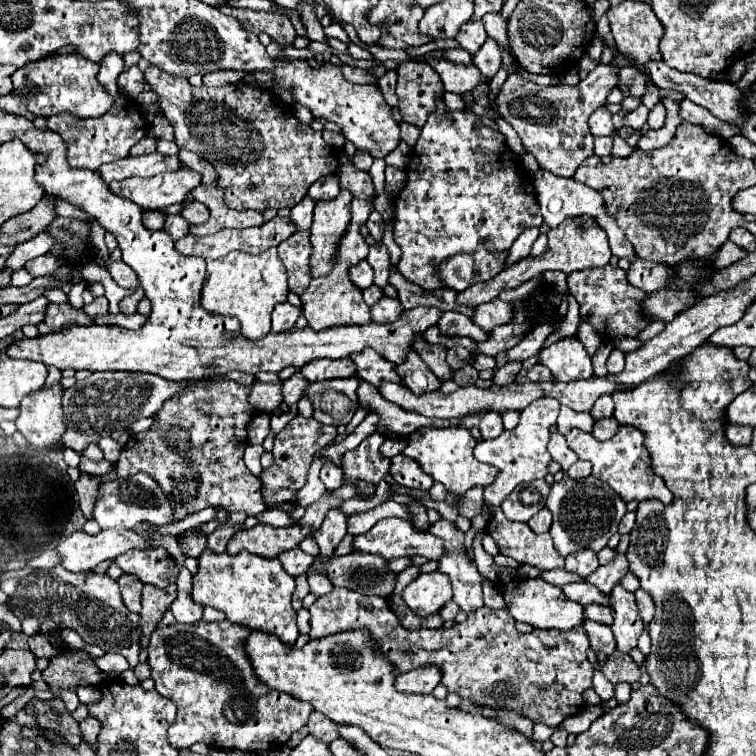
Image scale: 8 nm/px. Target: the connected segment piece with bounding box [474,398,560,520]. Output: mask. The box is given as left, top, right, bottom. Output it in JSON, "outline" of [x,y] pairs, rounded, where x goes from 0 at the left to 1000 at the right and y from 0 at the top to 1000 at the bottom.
{"outline":[[[728,526],[709,529],[709,534],[701,534],[701,540],[688,545],[688,561],[680,569],[675,569],[675,571],[667,569],[664,577],[651,579],[651,582],[635,582],[630,587],[627,603],[635,611],[643,611],[643,614],[651,614],[659,619],[659,630],[653,632],[653,638],[640,646],[640,677],[638,677],[638,683],[643,688],[646,688],[651,672],[661,669],[664,661],[685,640],[712,635],[712,632],[720,632],[725,627],[725,614],[730,611],[730,603],[722,595],[722,587],[728,582],[728,563],[738,553],[738,542],[741,542],[738,529],[728,529]]]}

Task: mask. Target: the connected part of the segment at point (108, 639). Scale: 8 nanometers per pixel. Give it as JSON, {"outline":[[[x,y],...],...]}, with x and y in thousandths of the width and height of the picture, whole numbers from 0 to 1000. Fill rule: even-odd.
{"outline":[[[79,749],[69,754],[53,754],[29,767],[16,791],[16,802],[34,804],[34,810],[66,810],[66,817],[71,817],[79,831],[93,831],[103,836],[114,852],[127,852],[140,862],[161,865],[175,884],[183,878],[188,847],[185,812],[172,810],[164,802],[156,770],[148,767],[143,759],[98,759]]]}

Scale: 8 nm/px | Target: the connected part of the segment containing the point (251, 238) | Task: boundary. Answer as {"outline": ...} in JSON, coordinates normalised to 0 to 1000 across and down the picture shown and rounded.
{"outline":[[[365,286],[362,291],[357,294],[349,294],[347,299],[339,299],[339,302],[323,302],[323,304],[291,304],[280,312],[254,312],[254,310],[246,310],[243,315],[233,317],[230,320],[230,328],[243,336],[243,339],[267,339],[267,341],[291,341],[291,339],[299,339],[302,333],[307,331],[320,331],[320,333],[328,333],[328,336],[344,336],[360,325],[368,325],[370,320],[376,320],[378,315],[384,315],[389,307],[392,307],[392,296],[384,291],[384,288],[370,288]]]}

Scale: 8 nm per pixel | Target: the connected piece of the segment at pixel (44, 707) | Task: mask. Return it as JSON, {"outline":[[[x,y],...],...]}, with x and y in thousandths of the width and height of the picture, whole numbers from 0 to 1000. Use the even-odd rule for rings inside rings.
{"outline":[[[42,926],[34,934],[34,942],[48,942],[50,958],[61,966],[77,968],[77,974],[82,974],[90,987],[95,987],[95,989],[106,987],[106,981],[108,981],[106,960],[95,950],[95,944],[87,939],[82,926],[63,926],[63,929]]]}

